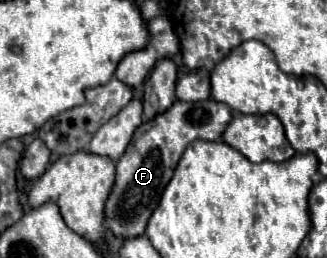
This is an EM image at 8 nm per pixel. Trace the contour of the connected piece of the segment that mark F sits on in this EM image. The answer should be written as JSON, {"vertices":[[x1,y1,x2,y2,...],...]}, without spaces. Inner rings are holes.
{"vertices":[[213,99,185,103,175,101,171,109,157,115,153,121,143,123,129,143,127,151,121,155,115,167,115,183,105,203,105,227,113,233,113,237,127,241,133,237,141,237,147,229,147,221,155,207,159,205,161,193,173,177,177,161,181,159,185,147,195,139,219,141,223,137,223,129,229,125,233,113,225,103,217,103]]}

